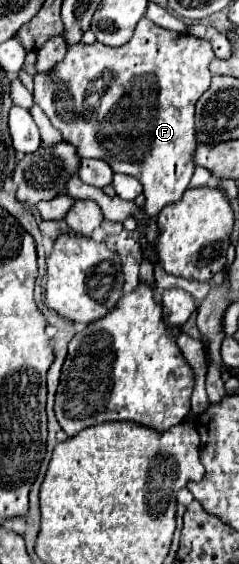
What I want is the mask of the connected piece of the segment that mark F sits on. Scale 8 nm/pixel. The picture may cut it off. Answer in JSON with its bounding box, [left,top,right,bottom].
[33,17,215,221]

